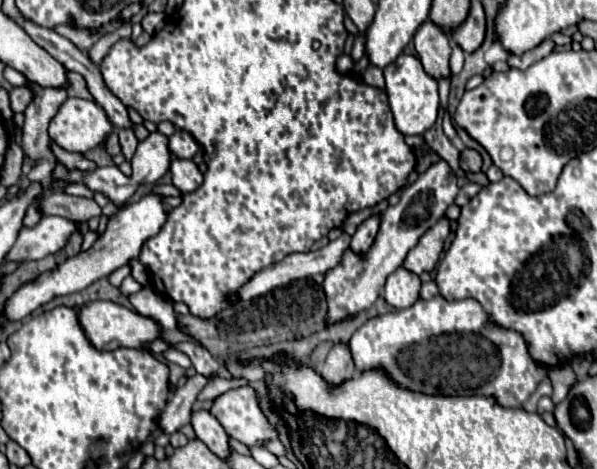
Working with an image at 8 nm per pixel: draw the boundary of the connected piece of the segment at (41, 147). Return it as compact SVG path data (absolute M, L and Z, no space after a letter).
M26 82L26 86L32 90L32 102L28 104L28 108L24 110L24 126L22 126L22 150L24 154L30 158L32 162L32 170L28 172L28 180L30 182L38 182L42 186L42 192L46 192L50 188L52 182L52 172L58 164L54 152L50 150L50 136L48 136L48 122L50 118L54 118L54 114L58 112L58 108L66 102L68 94L64 88L42 88L34 82Z

